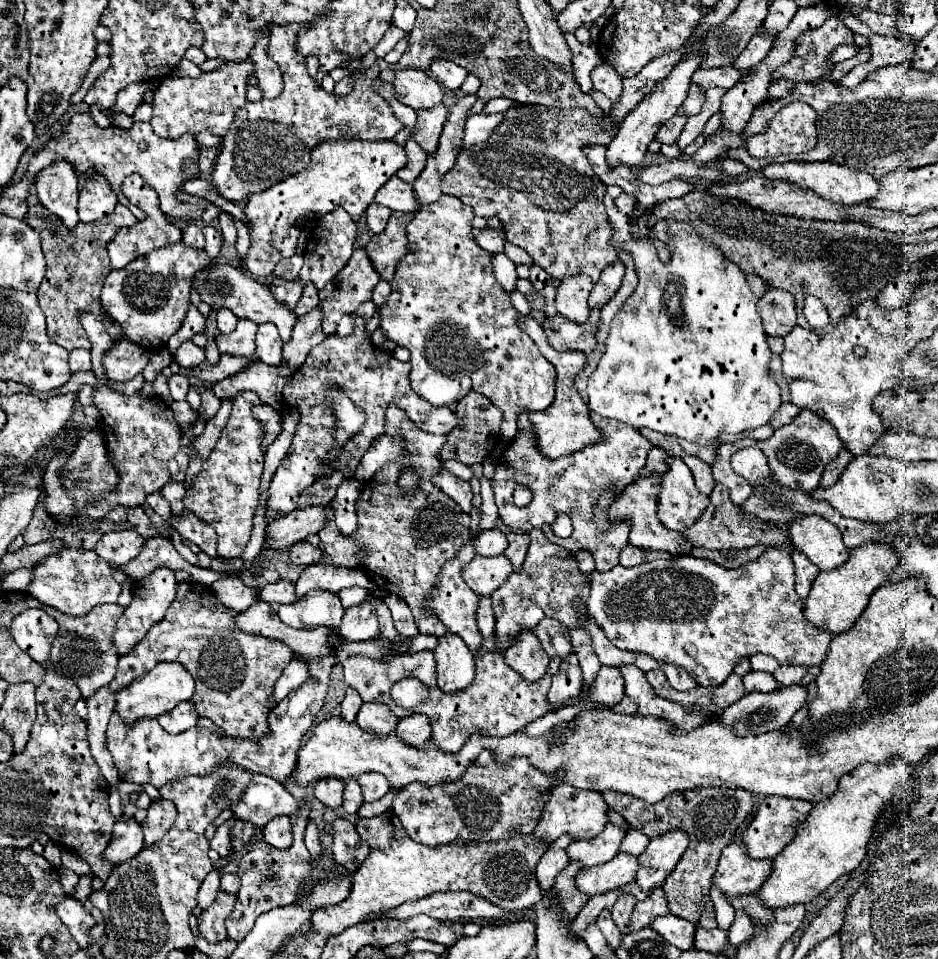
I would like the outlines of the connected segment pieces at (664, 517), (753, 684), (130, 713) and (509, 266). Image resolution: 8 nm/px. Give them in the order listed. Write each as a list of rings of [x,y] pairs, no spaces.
[[[666,457],[664,461],[668,463],[668,471],[662,475],[662,481],[660,481],[662,489],[658,493],[657,516],[660,517],[662,525],[670,530],[682,533],[700,519],[700,515],[704,513],[704,507],[708,507],[708,497],[704,497],[696,491],[692,473],[688,471],[688,467],[682,459]]]
[[[756,671],[746,673],[742,677],[742,683],[744,683],[746,691],[760,691],[760,693],[770,693],[780,687],[770,673],[756,673]]]
[[[158,663],[152,671],[142,675],[140,679],[132,681],[128,687],[122,687],[116,693],[116,707],[114,711],[124,719],[124,723],[132,725],[146,717],[158,717],[174,709],[180,701],[188,701],[194,695],[194,679],[188,675],[180,663]]]
[[[500,253],[492,257],[492,263],[494,263],[494,275],[496,275],[498,283],[504,287],[506,293],[512,293],[516,289],[516,281],[518,281],[516,265],[506,255],[500,255]]]

